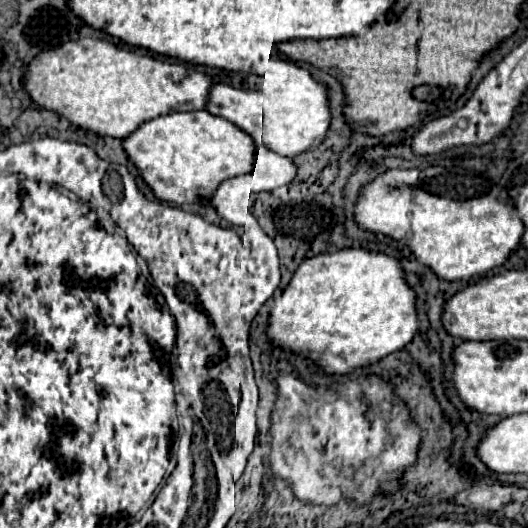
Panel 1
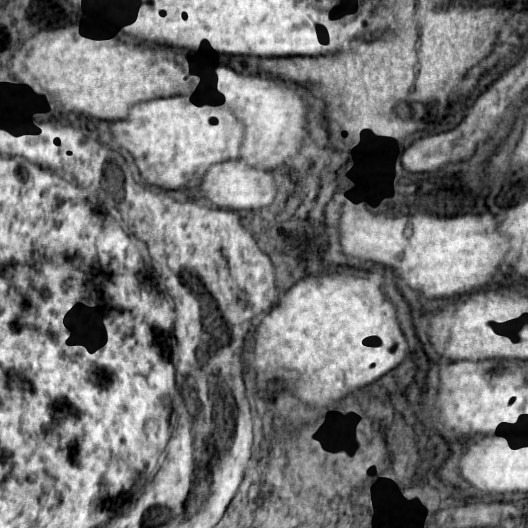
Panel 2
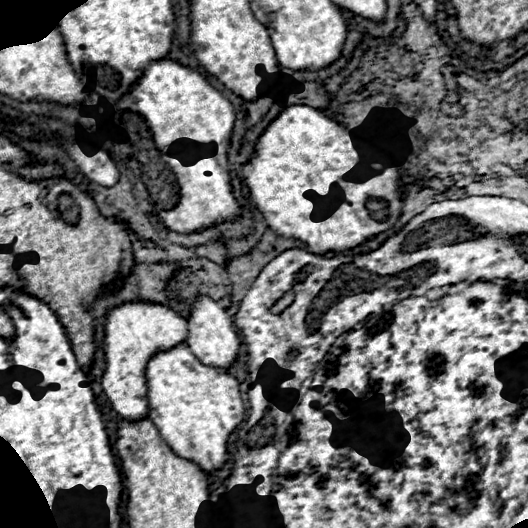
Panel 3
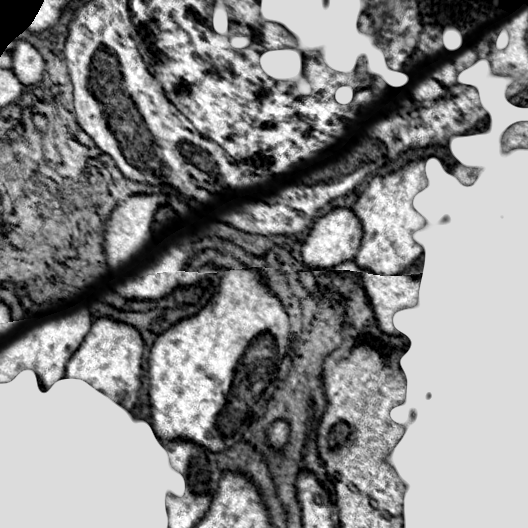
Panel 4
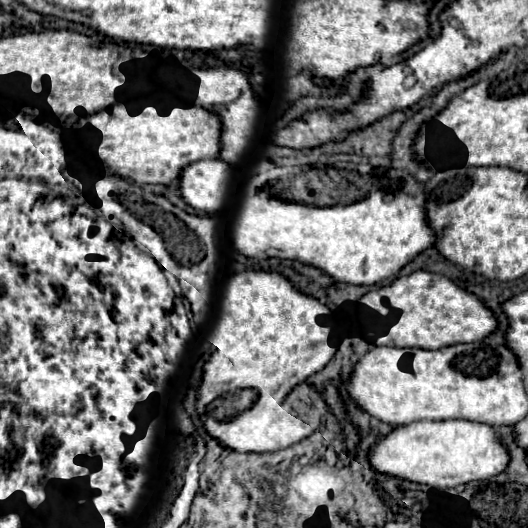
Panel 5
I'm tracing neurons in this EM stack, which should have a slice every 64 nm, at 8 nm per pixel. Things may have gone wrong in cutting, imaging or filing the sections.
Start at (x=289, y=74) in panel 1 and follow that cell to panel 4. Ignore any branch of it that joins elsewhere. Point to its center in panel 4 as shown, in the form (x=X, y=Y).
(x=399, y=301)

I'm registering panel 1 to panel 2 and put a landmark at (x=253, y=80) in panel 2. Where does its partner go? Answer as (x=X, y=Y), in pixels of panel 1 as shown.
(x=251, y=97)

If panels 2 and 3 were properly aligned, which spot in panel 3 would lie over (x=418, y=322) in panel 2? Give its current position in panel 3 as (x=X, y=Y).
(x=252, y=100)

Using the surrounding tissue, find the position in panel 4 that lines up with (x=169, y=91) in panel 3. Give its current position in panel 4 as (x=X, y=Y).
(x=172, y=419)

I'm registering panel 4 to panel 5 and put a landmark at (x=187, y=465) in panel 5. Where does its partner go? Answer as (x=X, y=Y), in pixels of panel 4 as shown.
(x=123, y=144)

